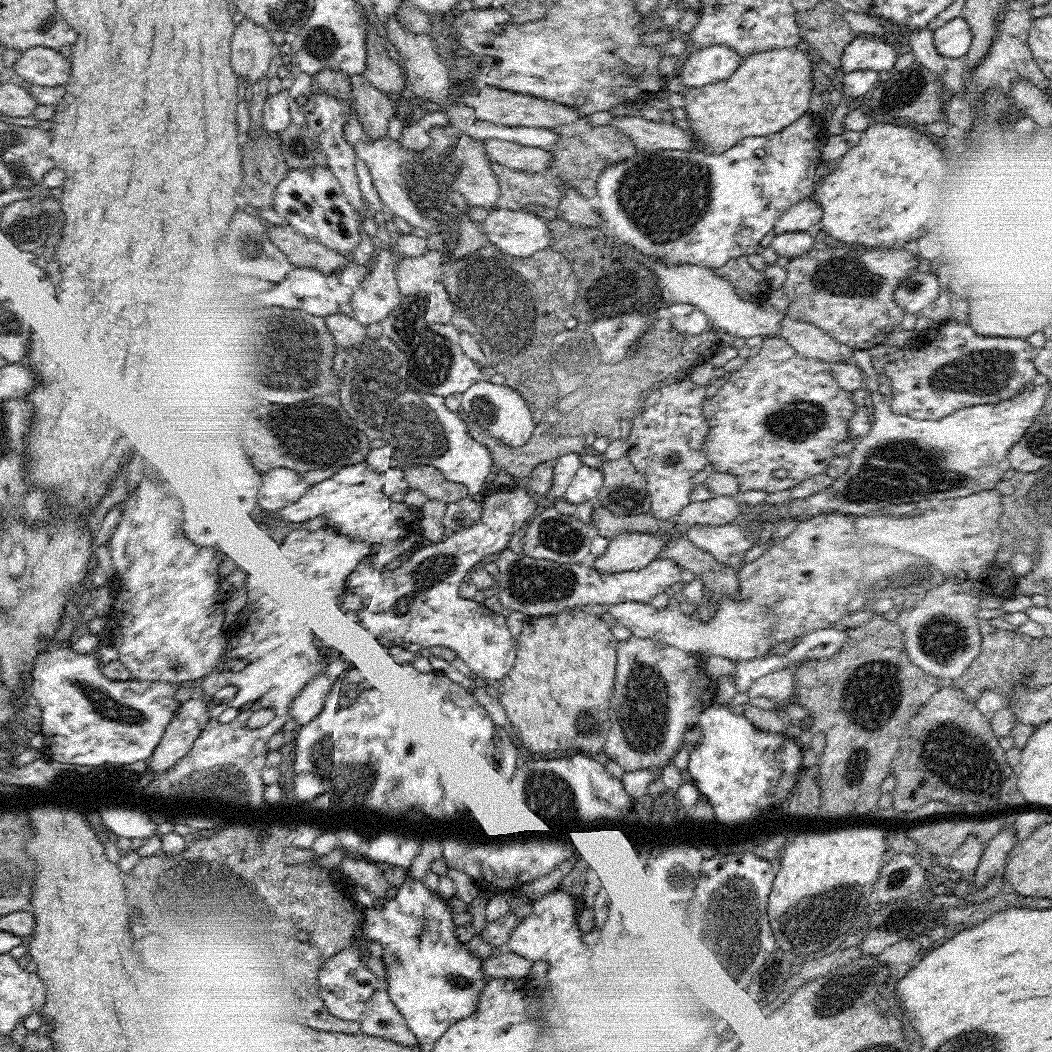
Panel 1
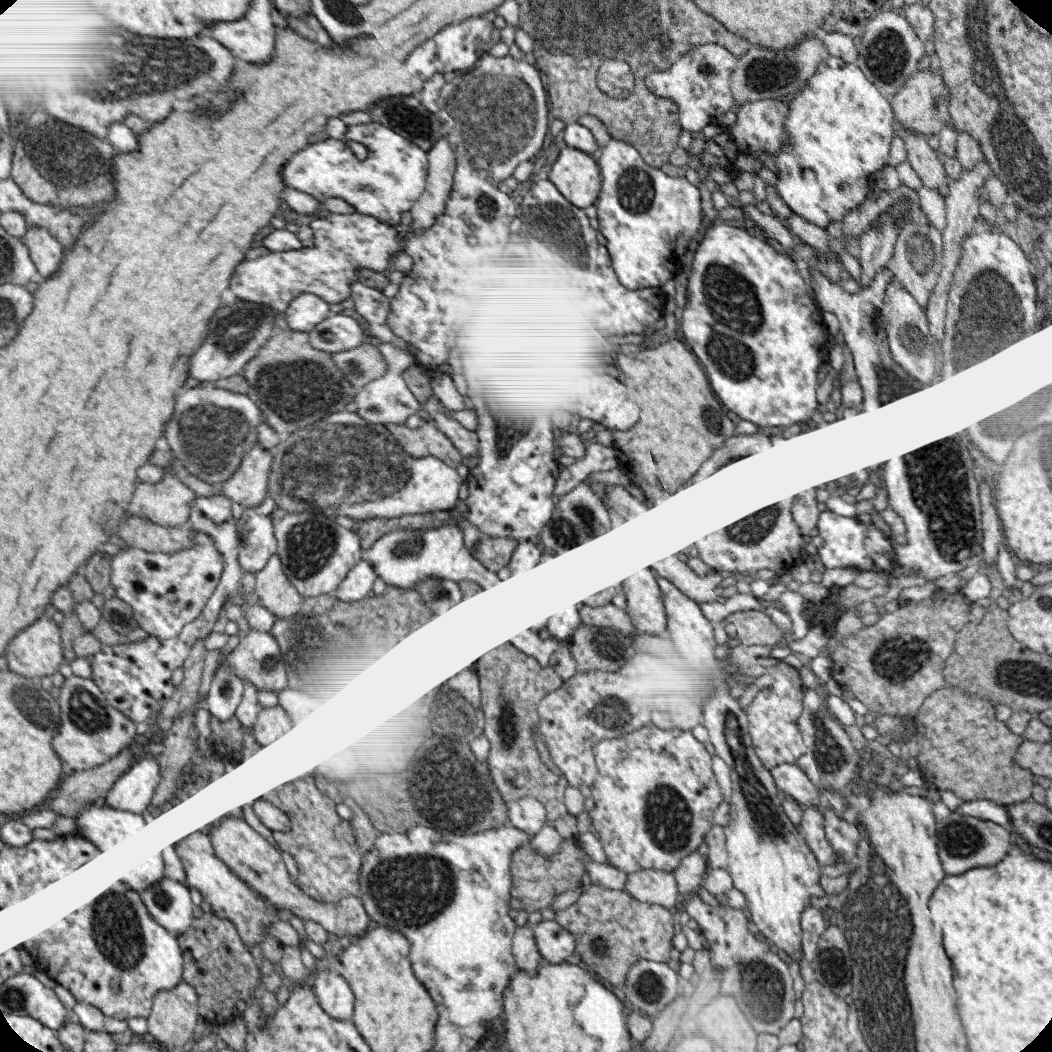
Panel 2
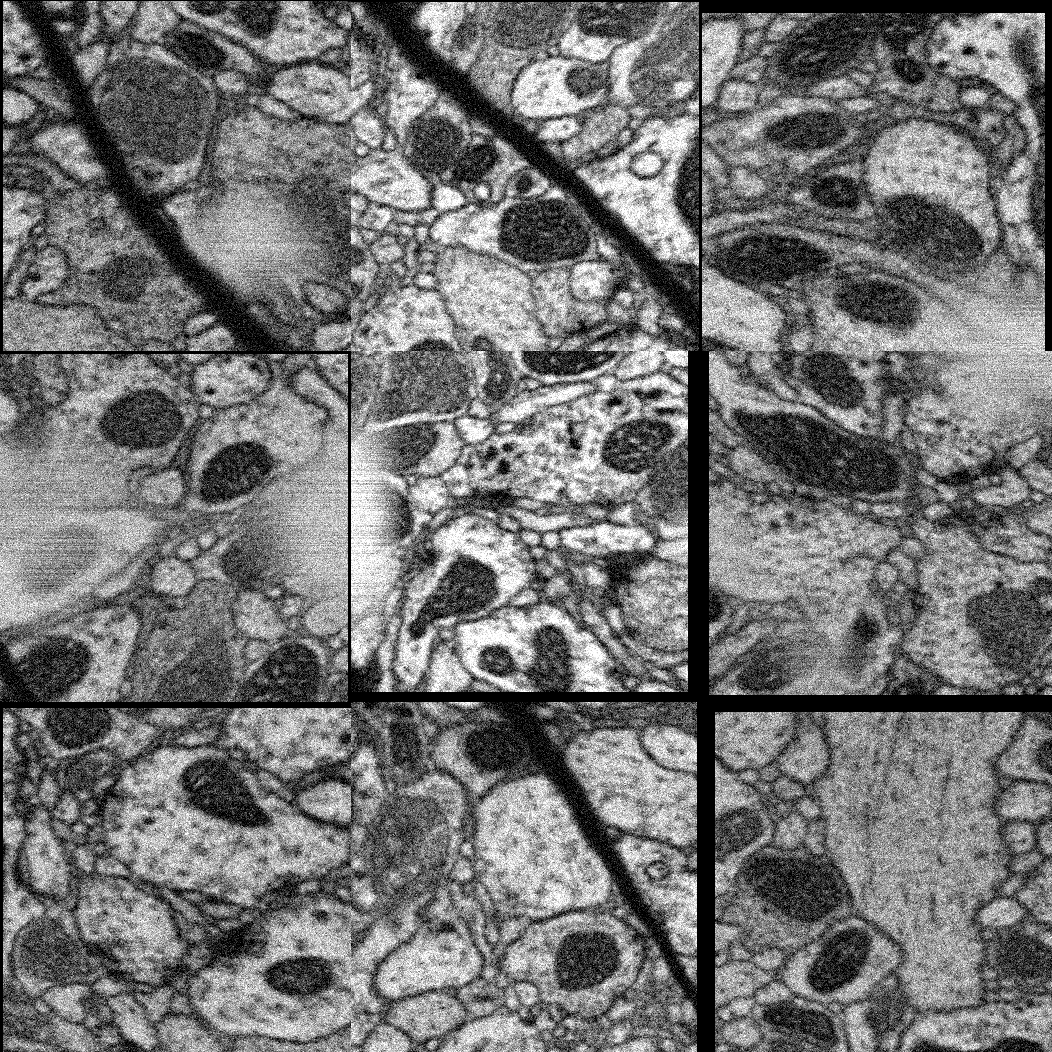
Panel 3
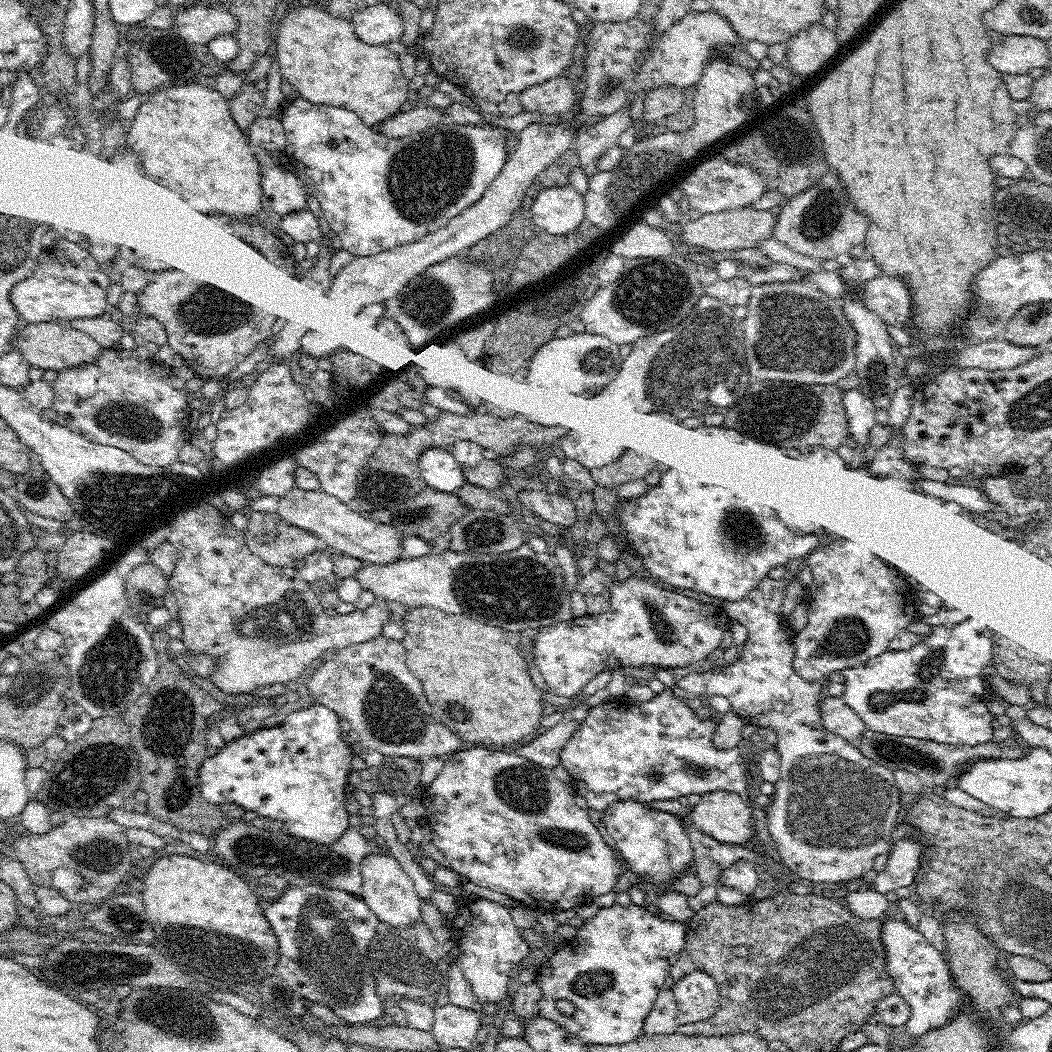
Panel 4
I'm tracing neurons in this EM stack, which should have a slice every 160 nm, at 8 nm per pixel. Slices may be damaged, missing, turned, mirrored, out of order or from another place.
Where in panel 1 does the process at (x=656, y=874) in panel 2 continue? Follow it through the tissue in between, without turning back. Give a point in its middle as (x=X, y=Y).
(x=810, y=343)

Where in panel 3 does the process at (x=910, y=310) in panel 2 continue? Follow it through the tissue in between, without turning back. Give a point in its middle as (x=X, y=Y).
(x=50, y=870)

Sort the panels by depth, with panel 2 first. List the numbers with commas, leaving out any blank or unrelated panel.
2, 1, 4, 3

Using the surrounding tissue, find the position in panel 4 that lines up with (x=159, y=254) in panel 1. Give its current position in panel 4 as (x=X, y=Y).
(x=907, y=245)

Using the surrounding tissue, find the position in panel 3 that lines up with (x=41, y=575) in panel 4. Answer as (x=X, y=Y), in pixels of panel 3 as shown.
(x=741, y=532)

